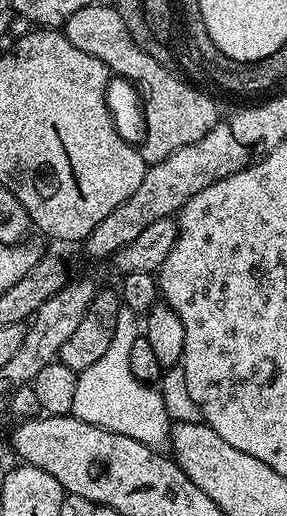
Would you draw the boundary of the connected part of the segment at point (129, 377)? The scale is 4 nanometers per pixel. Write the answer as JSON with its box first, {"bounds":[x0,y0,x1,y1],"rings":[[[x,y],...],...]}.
{"bounds":[71,310,171,449],"rings":[[[122,310],[121,315],[115,321],[115,337],[111,337],[111,349],[107,349],[107,353],[103,353],[103,357],[99,357],[99,361],[95,361],[95,365],[87,365],[87,369],[83,369],[77,376],[75,405],[71,414],[77,419],[107,429],[111,433],[119,433],[123,437],[131,437],[148,447],[161,449],[169,443],[171,418],[169,419],[169,411],[165,408],[164,397],[157,392],[158,388],[139,381],[131,373],[131,345],[135,345],[138,337],[138,316],[134,315],[132,311]]]}

